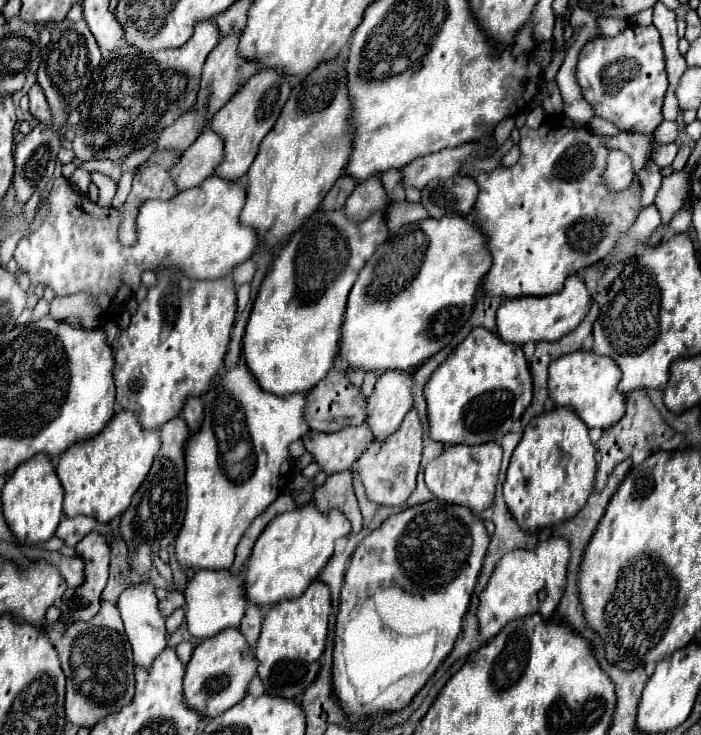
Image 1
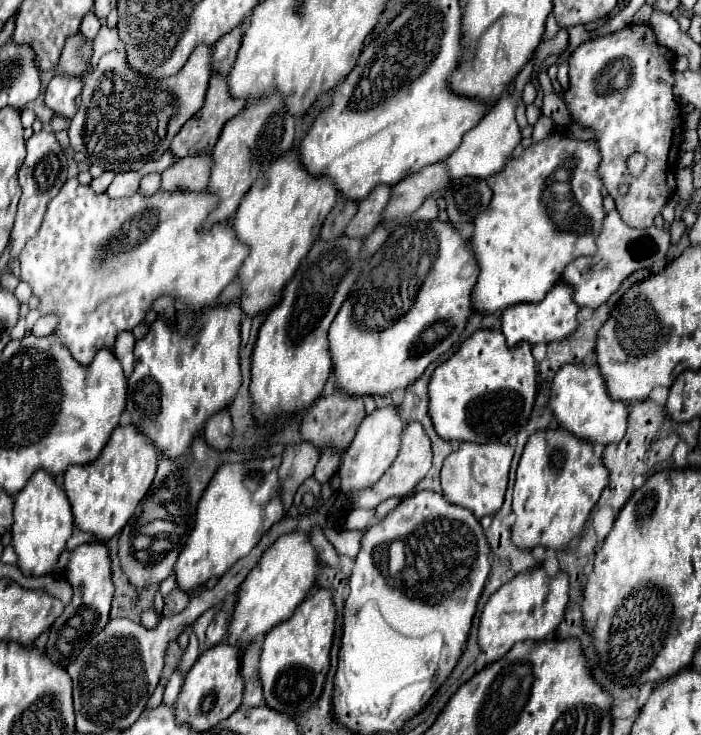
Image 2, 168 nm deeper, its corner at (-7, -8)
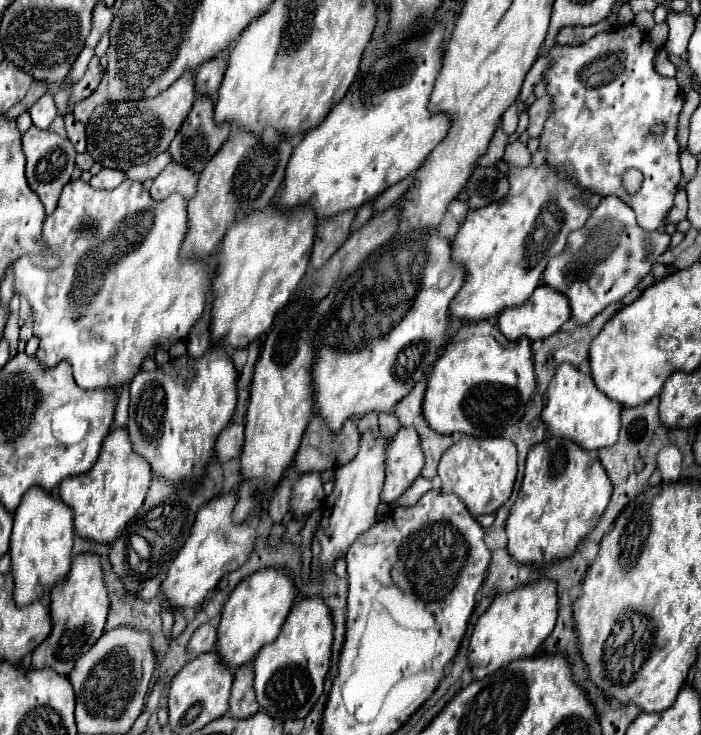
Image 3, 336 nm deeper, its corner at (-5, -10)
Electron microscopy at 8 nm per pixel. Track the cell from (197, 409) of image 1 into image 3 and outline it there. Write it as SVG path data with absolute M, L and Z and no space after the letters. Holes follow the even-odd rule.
M231 424L219 434L215 442L215 454L221 462L227 462L241 452L241 446L243 446L243 424Z

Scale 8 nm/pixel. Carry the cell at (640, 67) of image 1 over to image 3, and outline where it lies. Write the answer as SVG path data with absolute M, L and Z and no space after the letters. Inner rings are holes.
M625 24L625 26L619 26L611 32L603 32L603 34L597 34L593 36L589 42L585 44L579 44L579 46L553 46L549 56L553 60L553 66L551 70L547 72L547 94L553 98L553 110L551 110L551 116L547 118L545 122L545 128L543 128L543 134L541 134L541 148L545 148L547 152L547 162L557 168L559 172L571 176L573 180L577 180L579 186L583 186L583 190L591 190L591 192L597 192L597 194L603 194L603 196L617 196L621 198L637 216L637 224L639 228L647 230L647 232L653 232L659 228L659 224L667 218L671 206L673 206L673 196L677 194L677 188L679 188L679 180L681 180L681 168L679 168L679 142L677 142L677 118L679 118L679 112L681 112L681 106L683 106L683 92L677 84L675 78L663 78L655 72L655 54L657 54L657 48L653 46L649 34L645 30L641 30L639 26L635 24ZM657 124L663 124L663 132L655 132L655 126ZM627 170L641 170L643 174L643 188L635 194L635 196L629 196L623 188L621 188L621 176L623 172Z

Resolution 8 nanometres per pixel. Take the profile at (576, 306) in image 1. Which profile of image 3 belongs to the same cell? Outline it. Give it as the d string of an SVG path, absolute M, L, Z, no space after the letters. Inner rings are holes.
M541 284L537 288L537 292L533 292L533 296L525 304L501 312L497 326L499 326L501 334L507 340L517 340L521 336L527 336L531 342L535 342L535 340L545 340L545 338L553 336L555 332L559 332L561 326L569 318L571 318L571 306L569 306L567 296L557 292L557 290L553 290L553 288L549 288L549 286L545 286L545 284Z

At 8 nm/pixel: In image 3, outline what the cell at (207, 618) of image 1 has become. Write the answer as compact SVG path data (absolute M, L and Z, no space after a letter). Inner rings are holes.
M205 624L193 634L189 642L189 654L199 656L205 652L213 652L215 646L217 646L217 628L213 624Z

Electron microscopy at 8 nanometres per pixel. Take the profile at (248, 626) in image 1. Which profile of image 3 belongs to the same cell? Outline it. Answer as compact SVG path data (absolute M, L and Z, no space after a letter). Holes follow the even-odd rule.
M243 664L235 670L235 682L233 682L229 706L231 706L229 714L235 718L245 718L259 710L259 704L255 700L255 690L253 690L253 666L251 664Z

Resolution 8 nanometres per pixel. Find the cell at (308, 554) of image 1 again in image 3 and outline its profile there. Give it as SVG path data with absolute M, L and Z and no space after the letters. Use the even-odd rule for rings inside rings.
M263 568L251 574L249 578L241 580L237 588L231 592L229 600L225 602L221 622L217 628L217 654L221 656L221 660L229 664L233 670L241 664L251 662L263 644L269 644L279 636L291 612L295 594L297 588L293 584L293 576L285 568Z

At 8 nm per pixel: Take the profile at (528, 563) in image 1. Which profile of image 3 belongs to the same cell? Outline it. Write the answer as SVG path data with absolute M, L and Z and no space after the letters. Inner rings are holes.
M539 580L533 584L517 586L511 592L495 596L491 606L479 616L473 634L471 634L471 644L469 644L469 666L473 668L473 674L477 680L485 678L487 674L499 670L501 666L517 660L517 658L527 658L537 652L537 648L543 644L543 640L551 634L553 626L557 620L557 584L553 580Z

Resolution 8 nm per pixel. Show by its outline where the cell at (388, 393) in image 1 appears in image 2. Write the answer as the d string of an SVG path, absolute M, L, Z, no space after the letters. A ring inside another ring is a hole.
M397 406L377 408L373 414L365 416L365 420L361 422L361 426L357 430L357 436L353 438L351 446L341 456L341 466L339 466L337 476L341 480L343 494L365 490L365 488L371 488L375 482L379 482L379 478L387 472L387 468L391 466L391 462L395 460L395 456L399 452L403 430L405 430L405 422L399 416Z

